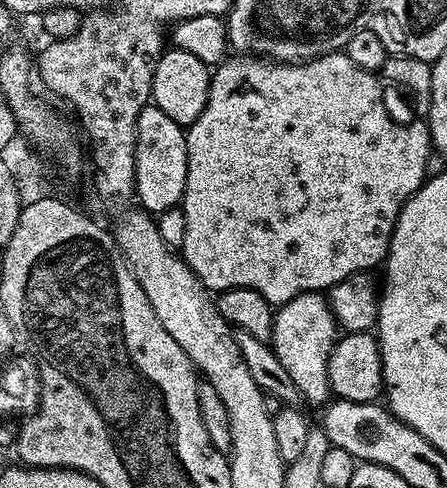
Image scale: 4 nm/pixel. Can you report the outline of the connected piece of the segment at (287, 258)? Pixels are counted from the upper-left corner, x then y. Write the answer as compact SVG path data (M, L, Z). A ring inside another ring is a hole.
M343 52L324 54L309 62L275 62L260 56L233 56L212 71L207 104L200 116L187 127L187 184L183 209L186 216L186 238L179 247L185 263L199 276L210 292L251 288L259 292L274 307L286 298L294 298L312 290L328 291L330 286L347 280L347 276L372 271L373 258L384 259L389 253L389 241L403 204L421 183L426 181L427 160L431 153L429 128L424 121L409 122L404 126L389 115L381 99L382 83L376 73L351 64Z

